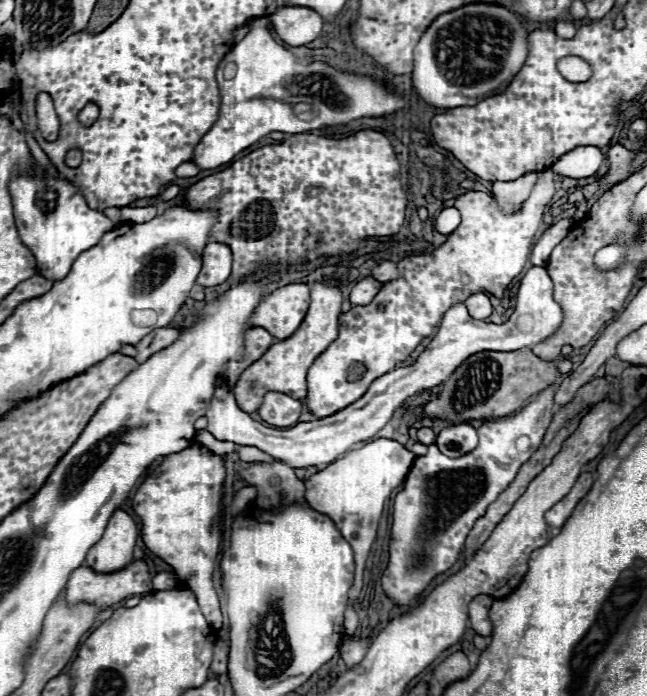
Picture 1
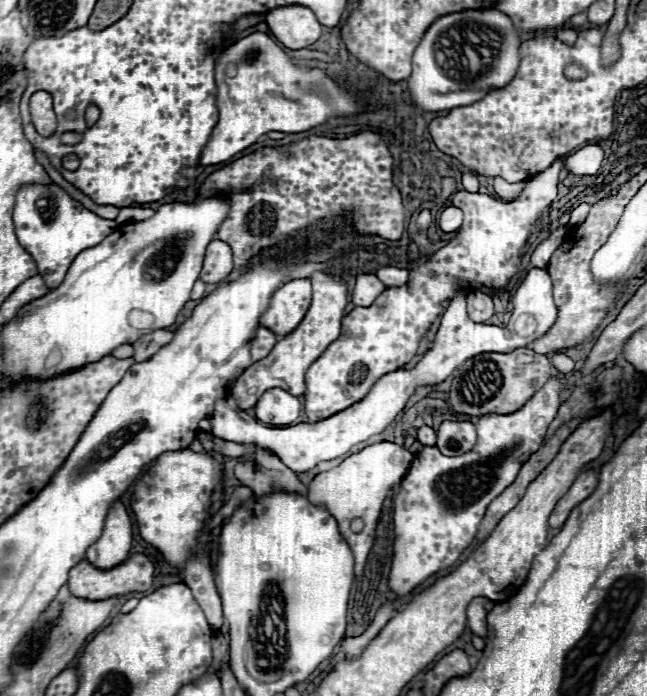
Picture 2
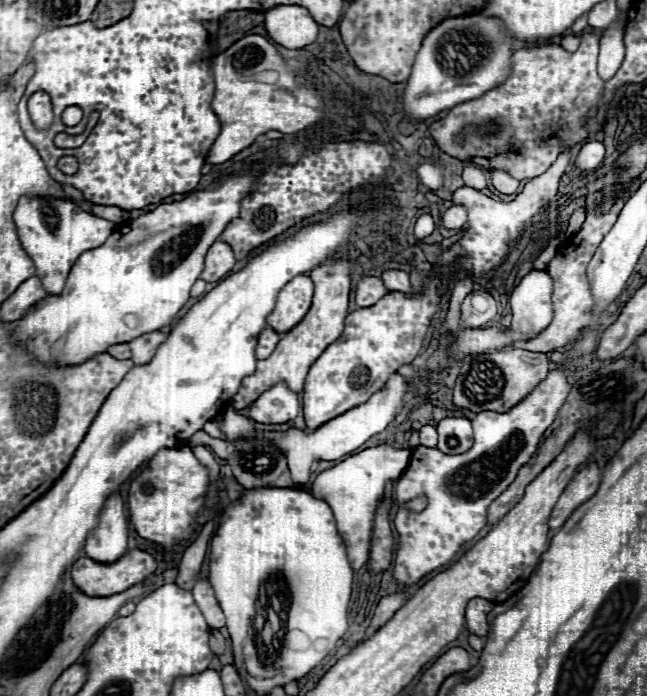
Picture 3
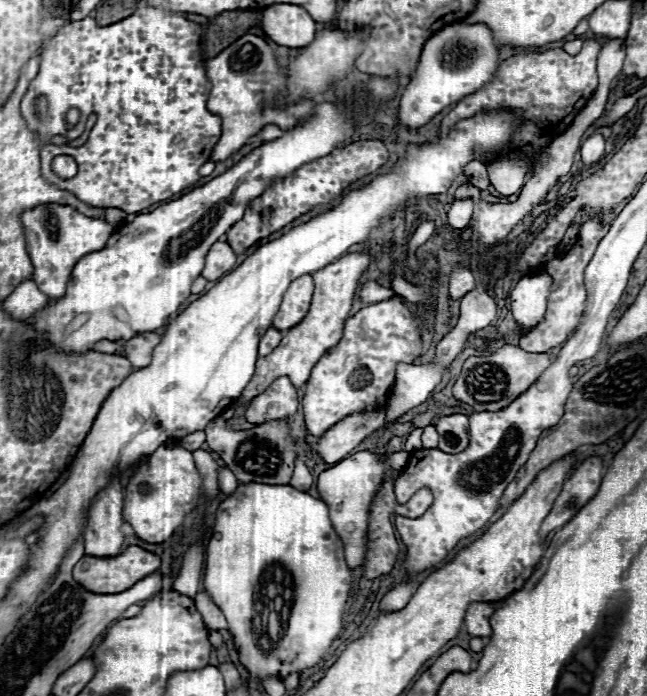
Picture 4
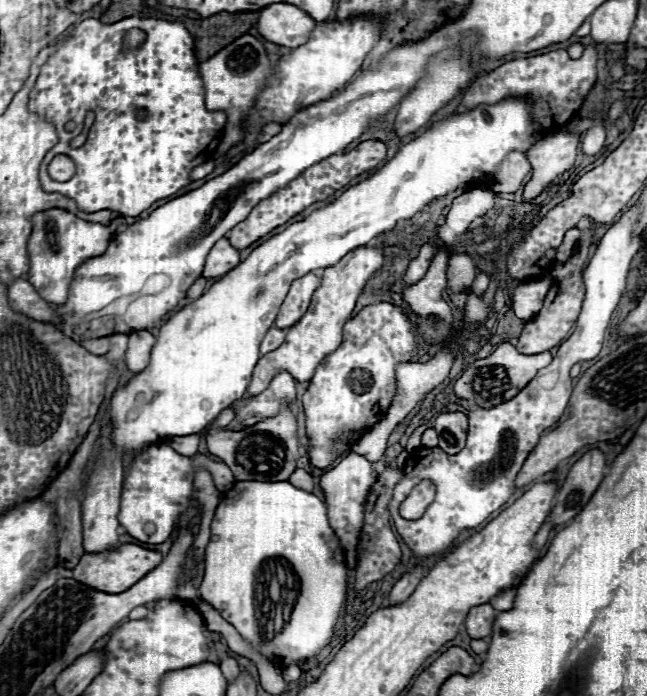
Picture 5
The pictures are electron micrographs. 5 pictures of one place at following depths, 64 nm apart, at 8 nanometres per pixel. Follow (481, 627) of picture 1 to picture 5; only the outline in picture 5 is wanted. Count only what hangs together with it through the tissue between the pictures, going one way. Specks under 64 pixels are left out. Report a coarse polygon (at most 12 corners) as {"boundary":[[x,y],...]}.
{"boundary":[[490,604],[470,608],[466,630],[472,638],[492,632],[494,608]]}

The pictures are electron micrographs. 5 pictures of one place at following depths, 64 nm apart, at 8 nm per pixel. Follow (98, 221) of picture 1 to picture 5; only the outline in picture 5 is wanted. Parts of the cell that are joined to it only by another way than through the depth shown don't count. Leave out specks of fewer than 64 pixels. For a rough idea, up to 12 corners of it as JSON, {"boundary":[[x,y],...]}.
{"boundary":[[60,208],[32,218],[28,282],[66,304],[76,268],[102,256],[108,226]]}

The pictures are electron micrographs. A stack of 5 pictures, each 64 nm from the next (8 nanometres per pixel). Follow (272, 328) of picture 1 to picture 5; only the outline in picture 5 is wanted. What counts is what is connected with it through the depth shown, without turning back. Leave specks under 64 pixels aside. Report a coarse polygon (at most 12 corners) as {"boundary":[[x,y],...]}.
{"boundary":[[316,274],[296,278],[284,298],[276,326],[296,324],[320,286]]}

